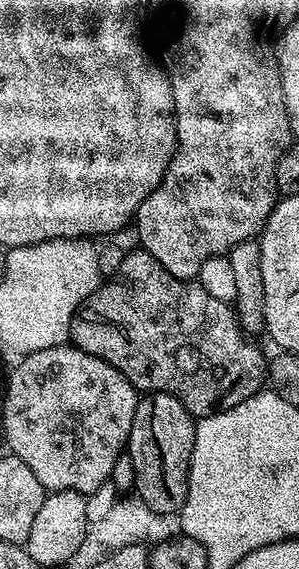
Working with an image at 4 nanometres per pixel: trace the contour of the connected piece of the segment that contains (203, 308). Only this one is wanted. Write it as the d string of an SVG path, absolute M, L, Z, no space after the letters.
M137 252L128 254L119 263L114 278L107 285L106 282L99 284L96 292L87 301L82 302L82 306L74 312L74 318L70 324L70 341L72 344L77 349L84 350L88 355L96 355L96 359L104 359L104 363L116 367L116 371L120 371L120 375L124 375L124 379L128 379L128 383L132 383L135 389L146 393L167 393L176 399L180 399L180 403L184 403L184 407L190 412L190 416L195 419L219 413L228 407L236 407L236 403L244 403L244 399L248 399L252 394L259 392L268 377L268 357L267 354L262 354L261 347L243 329L235 310L227 302L208 295L200 284L182 281L179 277L173 277L171 273L164 271L164 267L160 267L160 263L156 263L156 259L152 259L150 253Z

